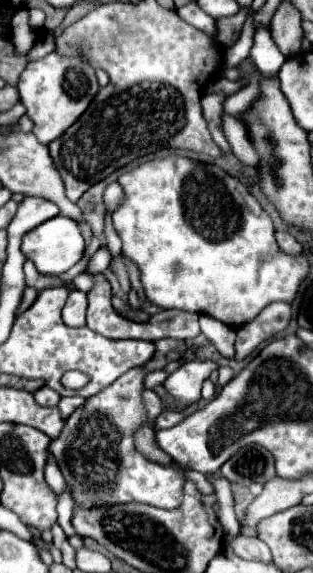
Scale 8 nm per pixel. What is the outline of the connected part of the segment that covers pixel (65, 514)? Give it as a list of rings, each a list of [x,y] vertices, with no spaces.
[[[66,488],[66,490],[58,496],[58,524],[62,526],[62,530],[66,532],[66,536],[72,536],[72,534],[74,534],[72,524],[70,524],[72,506],[74,506],[74,498],[72,498],[70,490]]]

